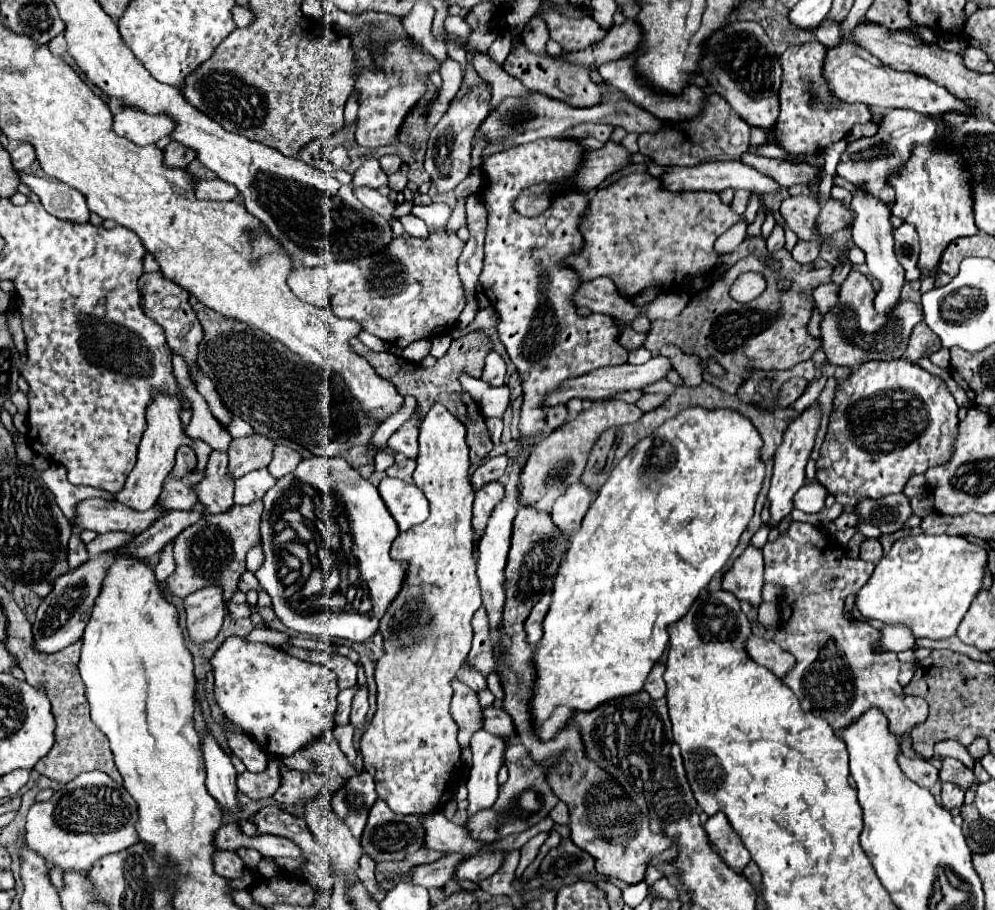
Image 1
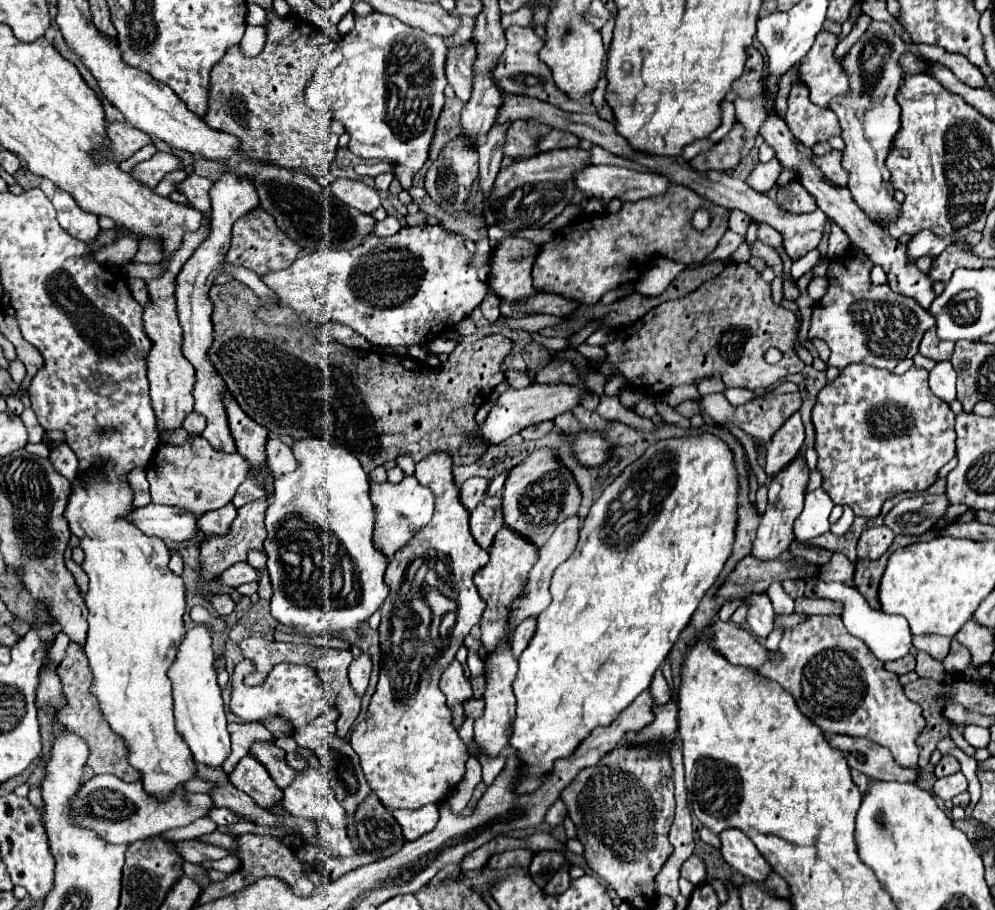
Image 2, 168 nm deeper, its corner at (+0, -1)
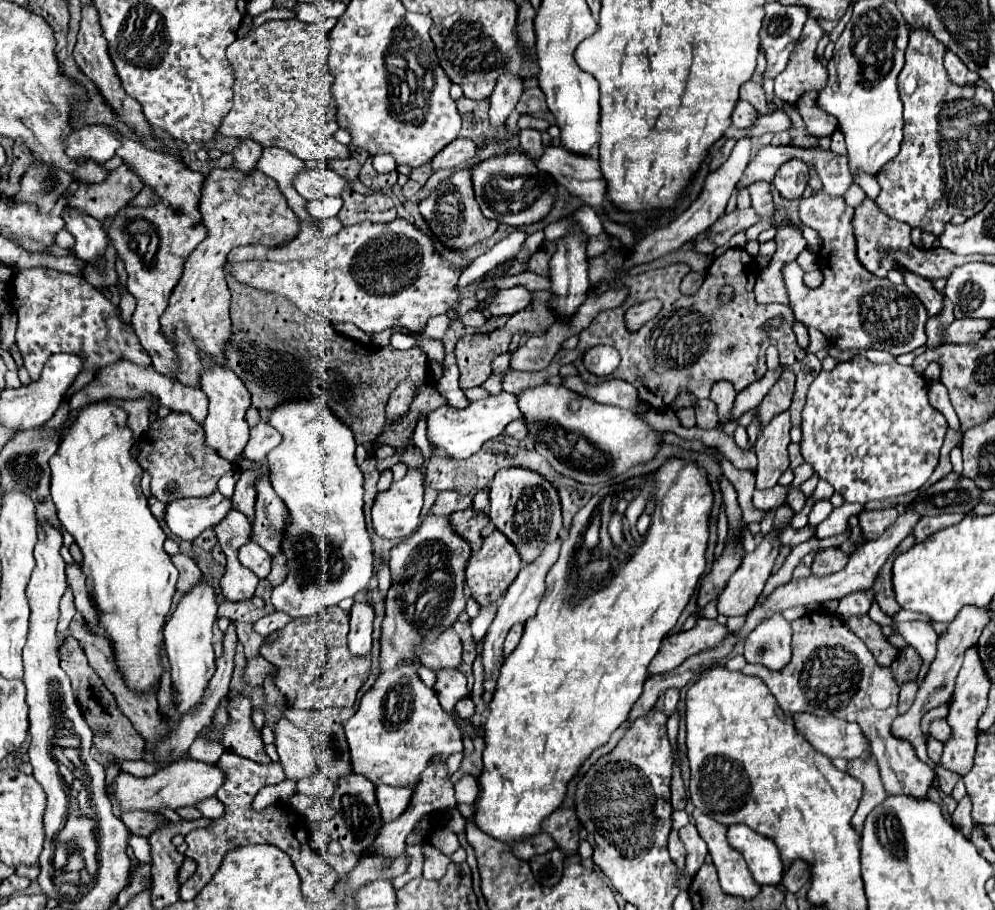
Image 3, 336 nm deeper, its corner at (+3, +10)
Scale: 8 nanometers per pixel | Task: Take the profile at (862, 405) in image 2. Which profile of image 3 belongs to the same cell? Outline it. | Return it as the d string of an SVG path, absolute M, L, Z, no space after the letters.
M863 355L839 361L833 371L821 371L811 383L803 409L803 459L819 477L835 487L845 503L869 503L917 491L935 471L939 449L949 429L945 415L929 403L929 383L913 367L893 363L871 363Z

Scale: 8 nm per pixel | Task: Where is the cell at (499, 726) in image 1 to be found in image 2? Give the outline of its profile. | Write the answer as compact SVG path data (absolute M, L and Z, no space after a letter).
M468 698L464 702L464 714L472 720L476 720L478 716L482 716L482 700L480 698Z

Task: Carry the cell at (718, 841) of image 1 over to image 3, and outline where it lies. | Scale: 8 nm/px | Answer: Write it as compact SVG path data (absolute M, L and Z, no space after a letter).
M735 823L727 829L727 841L743 855L753 879L759 885L779 885L783 863L773 841L741 823Z

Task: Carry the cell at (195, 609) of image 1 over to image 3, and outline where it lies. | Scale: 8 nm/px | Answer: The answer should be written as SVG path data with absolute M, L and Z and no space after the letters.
M247 543L243 549L239 549L239 563L251 569L259 579L265 579L271 569L271 555L261 549L257 543Z

